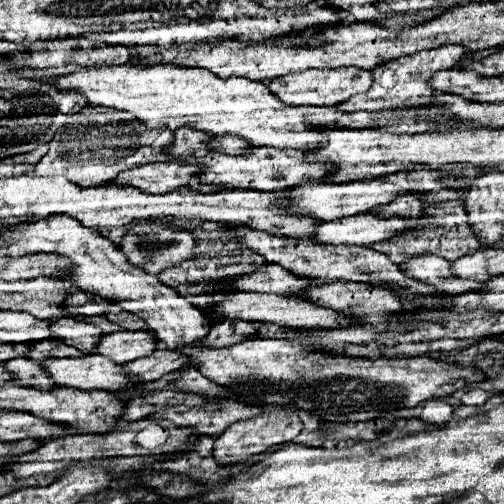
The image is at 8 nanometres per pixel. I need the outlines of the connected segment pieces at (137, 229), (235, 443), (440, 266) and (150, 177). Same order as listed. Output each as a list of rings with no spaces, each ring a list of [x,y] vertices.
[[[143,221],[143,223],[133,225],[133,229],[123,237],[123,243],[119,245],[119,249],[139,269],[143,269],[151,275],[159,275],[163,269],[179,265],[185,259],[189,259],[193,249],[195,249],[195,241],[193,241],[189,231],[177,231],[177,229],[171,229],[171,227],[157,225],[153,221]]]
[[[271,405],[271,407],[265,407],[265,413],[253,417],[253,419],[247,419],[247,421],[239,421],[239,423],[231,425],[221,437],[217,437],[215,447],[213,447],[213,457],[219,465],[237,465],[237,463],[247,461],[251,455],[265,453],[273,445],[291,443],[299,435],[301,429],[303,429],[303,423],[293,407]]]
[[[419,255],[411,257],[407,263],[401,265],[407,277],[433,285],[435,289],[447,295],[461,295],[469,291],[481,291],[483,283],[465,281],[451,273],[451,261],[437,257],[437,255]]]
[[[149,163],[135,167],[131,171],[123,171],[117,177],[117,185],[131,185],[137,189],[143,189],[143,193],[151,195],[163,195],[177,187],[189,185],[191,177],[195,177],[203,169],[201,165],[189,165],[189,163]]]

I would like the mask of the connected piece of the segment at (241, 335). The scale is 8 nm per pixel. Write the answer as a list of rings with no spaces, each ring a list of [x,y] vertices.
[[[223,319],[221,323],[213,325],[211,331],[203,337],[203,345],[201,347],[229,347],[235,343],[241,343],[245,339],[249,339],[255,333],[251,323],[239,321],[239,319]]]

